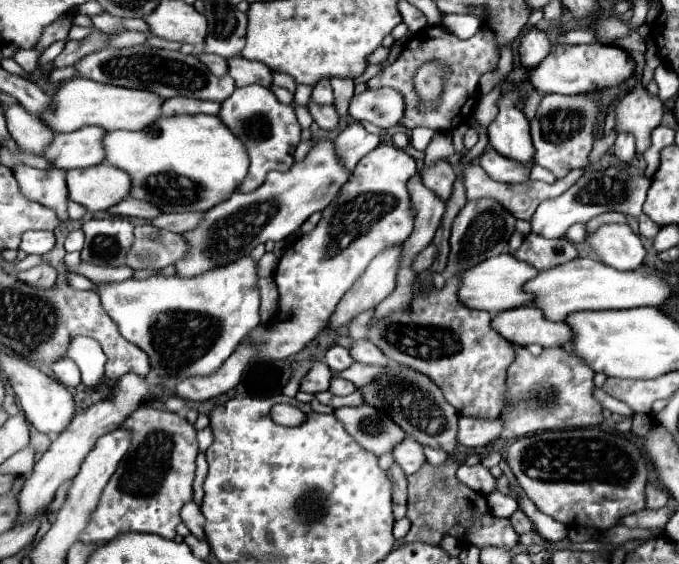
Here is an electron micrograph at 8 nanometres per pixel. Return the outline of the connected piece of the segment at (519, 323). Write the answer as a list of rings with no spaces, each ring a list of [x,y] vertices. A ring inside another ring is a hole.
[[[535,305],[497,313],[495,329],[499,329],[507,341],[519,343],[523,347],[531,343],[539,343],[541,347],[563,347],[573,339],[573,331],[567,323],[549,321]]]

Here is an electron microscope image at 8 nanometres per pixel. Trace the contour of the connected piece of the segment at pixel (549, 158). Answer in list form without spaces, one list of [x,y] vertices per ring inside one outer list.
[[[597,91],[587,95],[543,95],[539,113],[531,121],[531,139],[535,147],[535,163],[549,169],[557,179],[565,177],[569,171],[585,167],[589,161],[589,151],[593,147],[593,129],[599,117]]]

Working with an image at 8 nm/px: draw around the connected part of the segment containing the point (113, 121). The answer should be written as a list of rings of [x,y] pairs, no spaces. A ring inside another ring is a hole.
[[[75,77],[59,85],[57,95],[53,95],[53,109],[49,109],[43,115],[43,119],[57,133],[71,133],[85,125],[99,125],[107,131],[117,131],[117,129],[141,131],[163,117],[161,113],[163,101],[165,99],[161,99],[159,95],[151,91],[115,87],[115,85],[97,83],[85,77]]]

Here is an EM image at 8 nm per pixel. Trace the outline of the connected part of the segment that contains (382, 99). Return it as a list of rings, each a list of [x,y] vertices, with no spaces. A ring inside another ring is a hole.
[[[365,89],[349,101],[349,115],[357,121],[371,121],[381,129],[391,129],[403,117],[403,97],[395,89]]]

